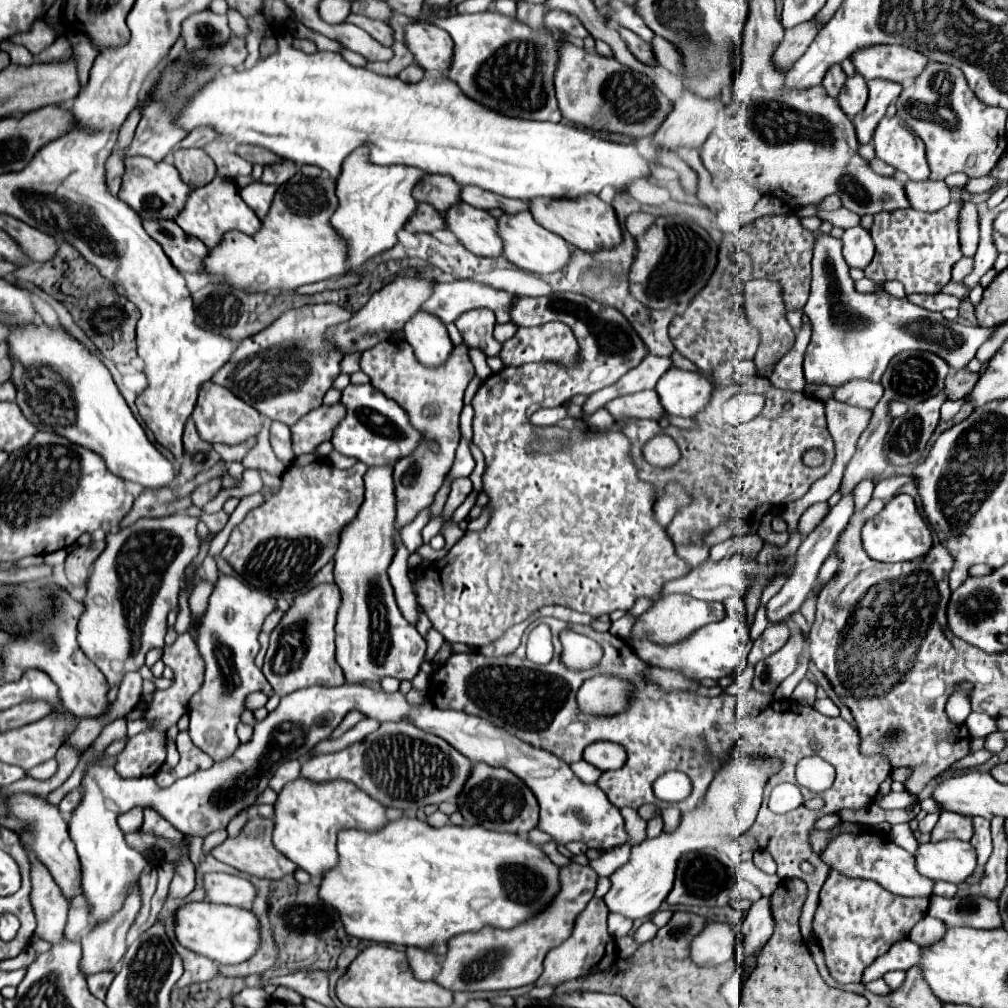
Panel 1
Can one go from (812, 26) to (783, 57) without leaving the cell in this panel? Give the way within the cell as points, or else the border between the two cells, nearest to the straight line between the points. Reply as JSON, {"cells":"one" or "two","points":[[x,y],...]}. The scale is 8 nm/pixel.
{"cells":"one","points":[[792,38]]}

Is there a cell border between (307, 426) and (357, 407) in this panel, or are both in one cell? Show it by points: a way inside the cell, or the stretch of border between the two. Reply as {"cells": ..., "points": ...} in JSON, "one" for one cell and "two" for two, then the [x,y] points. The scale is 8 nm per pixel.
{"cells":"two","points":[[331,441],[333,437],[333,432],[337,429],[337,424],[341,423],[341,420],[344,419],[346,414],[345,405],[342,402],[340,402]]}

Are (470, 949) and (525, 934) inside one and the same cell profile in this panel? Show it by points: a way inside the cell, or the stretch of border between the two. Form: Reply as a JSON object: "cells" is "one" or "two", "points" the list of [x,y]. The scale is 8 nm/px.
{"cells":"one","points":[[497,944]]}

